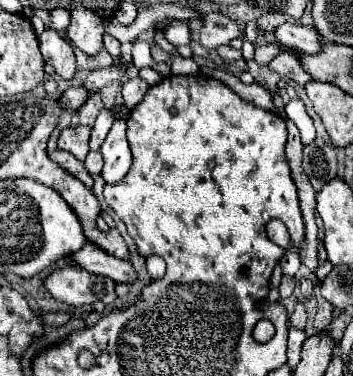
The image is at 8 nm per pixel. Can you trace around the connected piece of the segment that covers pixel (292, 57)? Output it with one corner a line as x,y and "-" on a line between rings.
285,51
281,55
277,55
269,67
273,71
277,71
281,77
287,77
289,81
295,81
295,83
301,83
305,85
311,75
307,75
307,71
303,71
303,65
299,63
299,53
297,51

